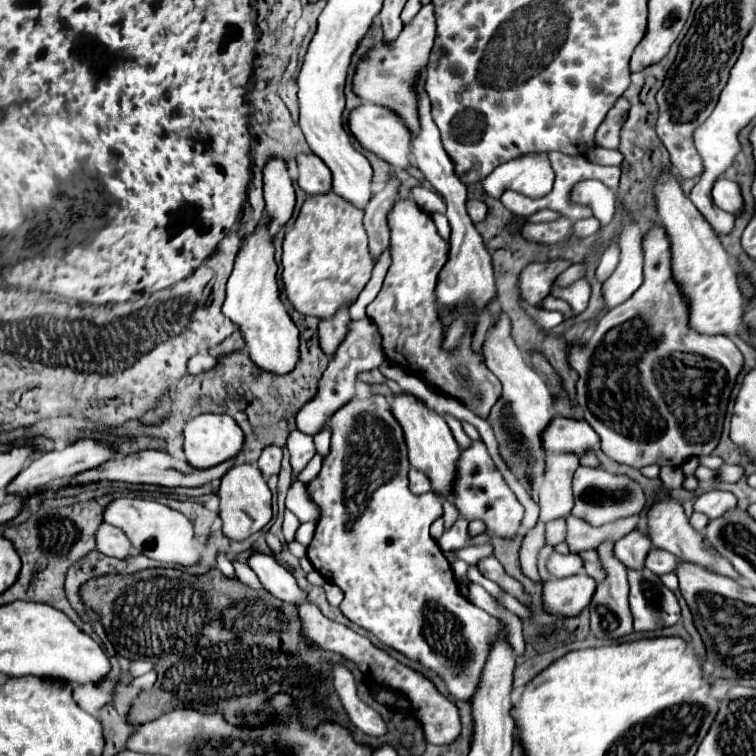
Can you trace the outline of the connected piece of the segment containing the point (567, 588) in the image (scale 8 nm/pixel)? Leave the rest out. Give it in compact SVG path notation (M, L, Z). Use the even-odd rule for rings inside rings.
M587 573L571 575L565 579L551 579L543 585L543 603L549 613L575 617L581 609L589 607L597 583Z

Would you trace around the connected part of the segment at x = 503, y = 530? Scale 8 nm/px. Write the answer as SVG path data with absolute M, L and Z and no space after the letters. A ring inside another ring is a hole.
M473 441L473 445L465 449L459 457L459 479L455 481L453 503L461 515L465 515L469 521L473 519L485 521L487 529L501 539L515 539L521 533L521 521L525 509L517 501L507 481L503 479L501 471L495 467L483 441Z

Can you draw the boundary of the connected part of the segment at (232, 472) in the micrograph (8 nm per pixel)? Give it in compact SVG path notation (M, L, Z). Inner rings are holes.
M235 465L231 467L217 491L219 495L219 515L223 519L223 535L231 541L243 541L253 533L261 531L271 521L271 491L263 475L251 465Z

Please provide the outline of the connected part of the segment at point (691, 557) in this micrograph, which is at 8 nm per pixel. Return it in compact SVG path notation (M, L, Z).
M665 489L659 493L659 499L661 501L655 503L647 511L647 529L649 529L649 539L653 541L653 545L673 553L679 561L685 561L685 563L689 561L689 563L695 563L695 565L703 565L711 573L719 573L719 575L725 575L725 577L731 577L731 579L739 579L739 573L735 573L735 569L727 563L727 559L723 559L719 555L719 551L715 551L705 541L705 537L689 525L689 519L685 517L683 507L675 499L671 499Z

